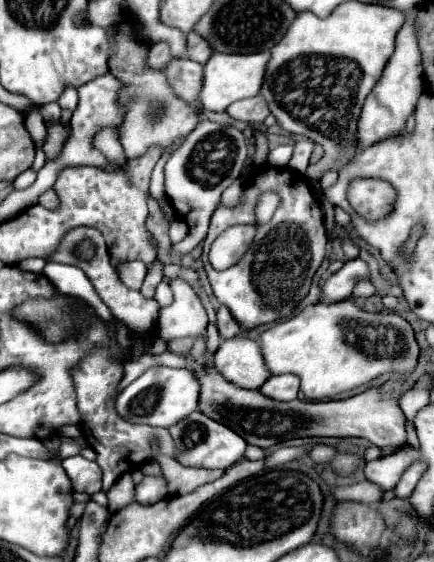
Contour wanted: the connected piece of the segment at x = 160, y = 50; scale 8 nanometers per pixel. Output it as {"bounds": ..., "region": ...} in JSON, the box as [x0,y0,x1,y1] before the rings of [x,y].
{"bounds":[146,43,170,69],"region":[[[158,43],[158,45],[152,45],[150,51],[148,51],[148,57],[146,57],[146,63],[150,69],[162,69],[164,63],[170,59],[170,49],[166,43]]]}

